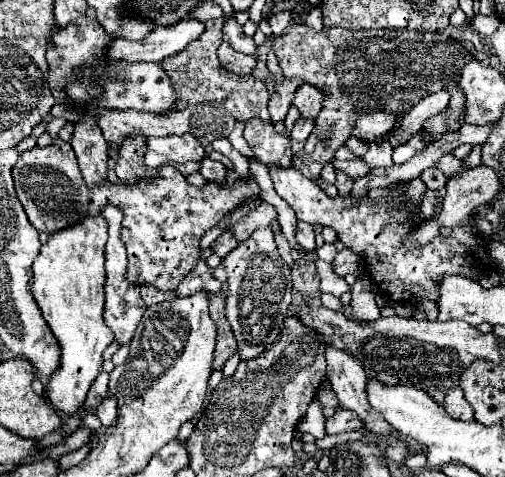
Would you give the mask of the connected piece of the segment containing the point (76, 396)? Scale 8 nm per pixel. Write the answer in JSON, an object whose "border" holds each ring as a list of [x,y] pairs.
{"border":[[[101,214],[87,216],[69,228],[49,234],[49,240],[41,246],[41,252],[39,252],[37,260],[33,262],[33,286],[31,286],[33,298],[39,304],[43,318],[47,320],[51,332],[55,334],[55,338],[61,344],[61,364],[47,384],[47,398],[57,410],[61,410],[65,414],[75,414],[77,408],[83,404],[87,390],[91,388],[97,374],[101,372],[101,362],[103,362],[101,356],[103,356],[105,348],[113,342],[113,332],[103,322],[103,276],[105,276],[103,252],[105,252],[105,244],[107,244],[107,220]]]}

